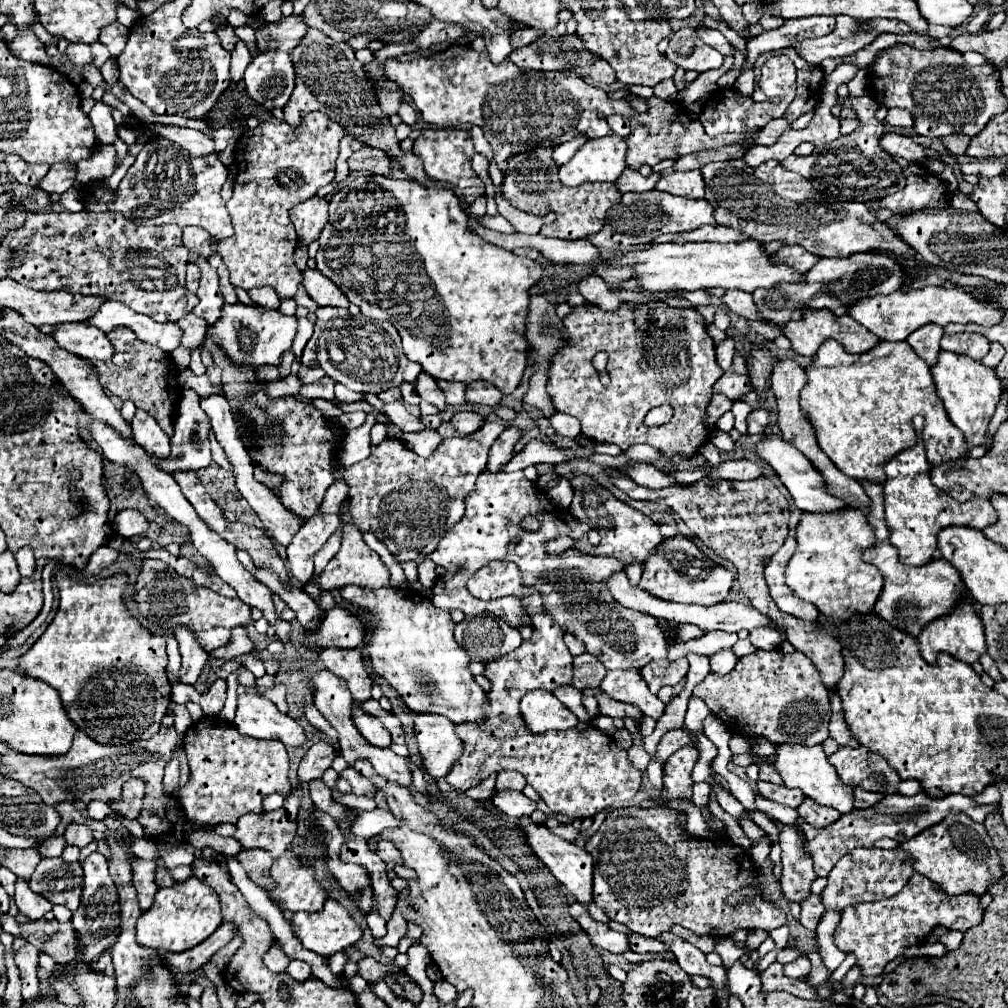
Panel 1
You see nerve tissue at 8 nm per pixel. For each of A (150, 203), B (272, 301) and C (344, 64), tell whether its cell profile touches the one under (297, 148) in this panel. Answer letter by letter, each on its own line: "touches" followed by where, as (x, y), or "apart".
A: touches (231, 222)
B: touches (266, 285)
C: touches (321, 112)

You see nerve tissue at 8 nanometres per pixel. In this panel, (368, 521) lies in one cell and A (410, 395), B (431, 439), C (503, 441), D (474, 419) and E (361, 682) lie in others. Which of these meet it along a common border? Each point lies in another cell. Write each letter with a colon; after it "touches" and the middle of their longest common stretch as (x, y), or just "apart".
A: apart
B: touches (418, 453)
C: touches (491, 445)
D: touches (474, 430)
E: apart

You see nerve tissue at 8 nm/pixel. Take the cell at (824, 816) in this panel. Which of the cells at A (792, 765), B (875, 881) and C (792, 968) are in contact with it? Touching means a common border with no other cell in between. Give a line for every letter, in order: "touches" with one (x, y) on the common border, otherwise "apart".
A: touches (824, 805)
B: apart
C: apart

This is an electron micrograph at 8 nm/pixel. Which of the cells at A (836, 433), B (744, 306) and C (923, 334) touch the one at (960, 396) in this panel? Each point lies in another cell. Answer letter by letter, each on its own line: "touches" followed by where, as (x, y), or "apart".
A: touches (945, 409)
B: apart
C: touches (936, 359)

